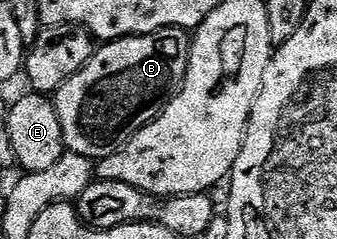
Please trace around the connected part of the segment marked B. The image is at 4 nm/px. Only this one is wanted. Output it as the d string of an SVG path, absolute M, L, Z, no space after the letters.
M162 28L153 34L141 34L140 36L126 36L120 40L108 40L102 46L96 47L95 53L91 55L91 60L77 74L73 74L64 84L53 94L53 103L57 110L57 118L61 118L61 134L63 135L63 146L66 151L76 152L84 155L85 158L98 162L115 156L118 152L124 151L134 141L135 135L145 126L149 126L169 106L169 102L178 96L180 88L183 87L183 80L187 76L187 67L191 57L192 37L182 28Z

